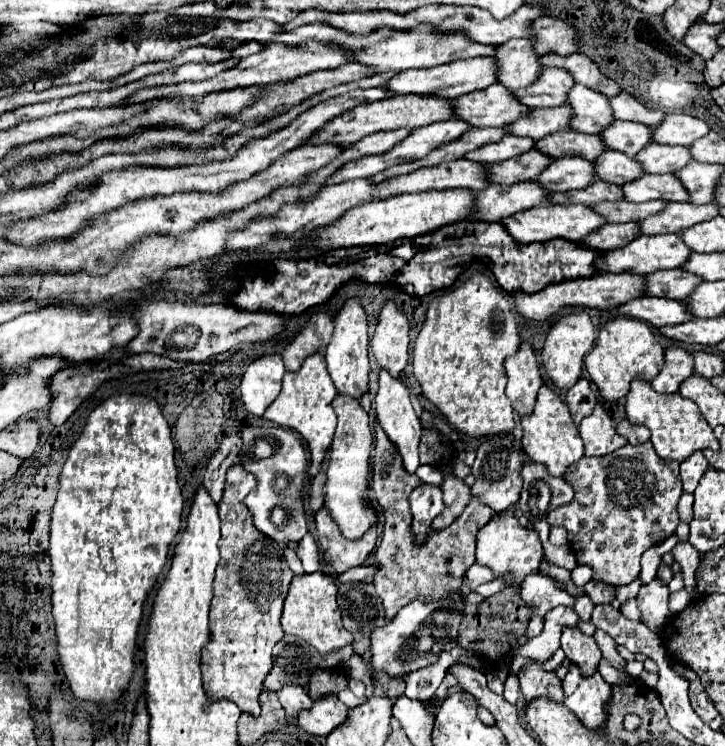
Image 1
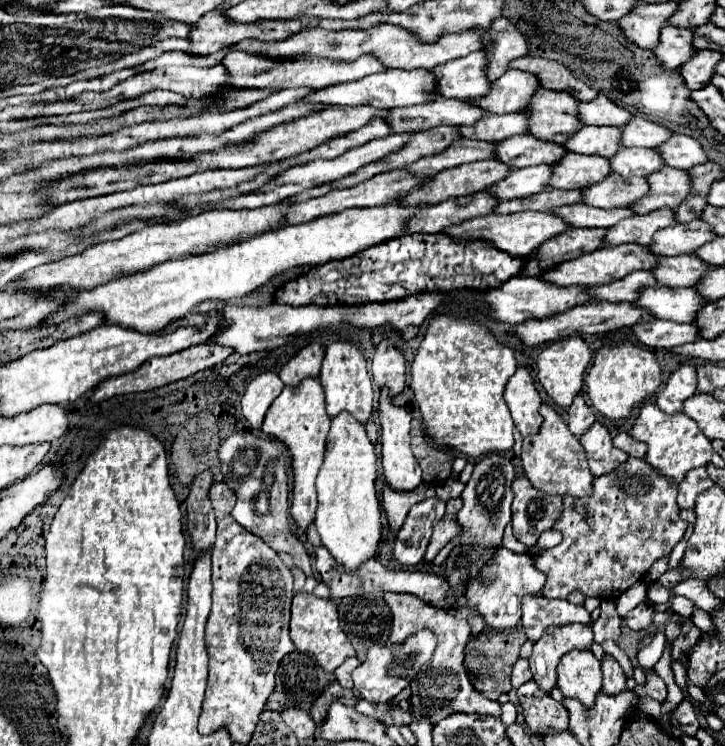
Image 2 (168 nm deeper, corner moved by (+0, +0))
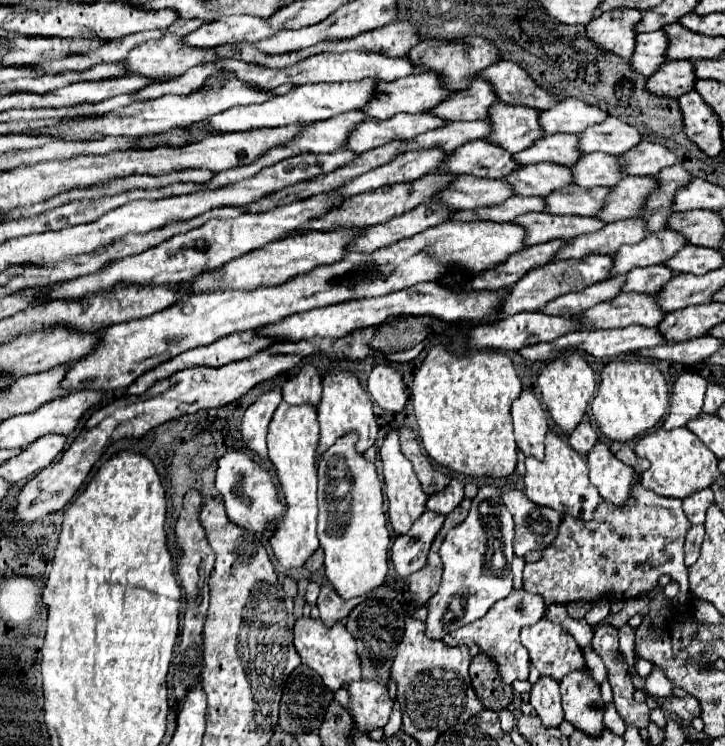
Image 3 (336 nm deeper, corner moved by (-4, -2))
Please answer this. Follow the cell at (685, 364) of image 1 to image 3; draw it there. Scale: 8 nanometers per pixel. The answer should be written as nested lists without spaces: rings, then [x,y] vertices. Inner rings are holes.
[[[682,373],[672,389],[668,415],[664,421],[666,429],[684,427],[692,417],[702,411],[702,401],[706,393],[706,379],[698,373]]]

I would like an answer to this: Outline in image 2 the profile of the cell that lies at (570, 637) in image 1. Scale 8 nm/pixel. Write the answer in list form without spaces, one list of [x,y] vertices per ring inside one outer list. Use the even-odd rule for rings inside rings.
[[[570,651],[558,665],[558,689],[564,697],[578,699],[584,709],[592,709],[602,687],[600,661],[592,651]]]

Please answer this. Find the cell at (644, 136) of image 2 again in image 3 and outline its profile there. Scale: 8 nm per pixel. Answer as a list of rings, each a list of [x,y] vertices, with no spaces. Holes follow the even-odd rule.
[[[608,117],[604,123],[594,125],[580,133],[580,151],[582,153],[602,151],[602,153],[622,155],[626,153],[626,149],[632,149],[640,141],[642,139],[638,129],[626,125],[624,121],[618,121],[616,117]]]

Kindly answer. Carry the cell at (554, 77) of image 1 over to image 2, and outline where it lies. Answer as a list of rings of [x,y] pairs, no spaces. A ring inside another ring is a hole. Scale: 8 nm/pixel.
[[[508,69],[502,77],[498,77],[490,91],[482,97],[470,99],[474,107],[480,107],[488,113],[504,115],[510,111],[522,111],[530,103],[530,95],[538,89],[538,81],[524,71]]]

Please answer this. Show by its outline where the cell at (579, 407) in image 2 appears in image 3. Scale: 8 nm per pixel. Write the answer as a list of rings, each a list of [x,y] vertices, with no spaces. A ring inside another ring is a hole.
[[[584,417],[584,419],[580,421],[580,425],[570,433],[568,443],[570,443],[578,453],[586,455],[586,453],[594,447],[596,437],[598,437],[598,435],[596,435],[596,431],[594,431],[592,423],[588,421],[588,417]]]

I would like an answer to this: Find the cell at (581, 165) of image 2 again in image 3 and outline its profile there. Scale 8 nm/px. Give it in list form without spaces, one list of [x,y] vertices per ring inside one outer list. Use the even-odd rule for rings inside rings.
[[[550,163],[524,165],[518,171],[510,173],[506,179],[514,187],[516,195],[536,195],[536,197],[546,197],[546,193],[552,193],[554,189],[572,185],[570,167]]]

